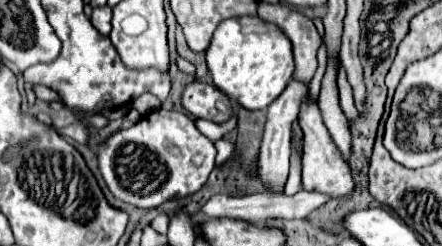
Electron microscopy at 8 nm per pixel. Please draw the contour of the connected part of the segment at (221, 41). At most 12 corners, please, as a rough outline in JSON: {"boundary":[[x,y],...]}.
{"boundary":[[256,17],[218,25],[214,85],[264,111],[294,71],[292,45]]}

